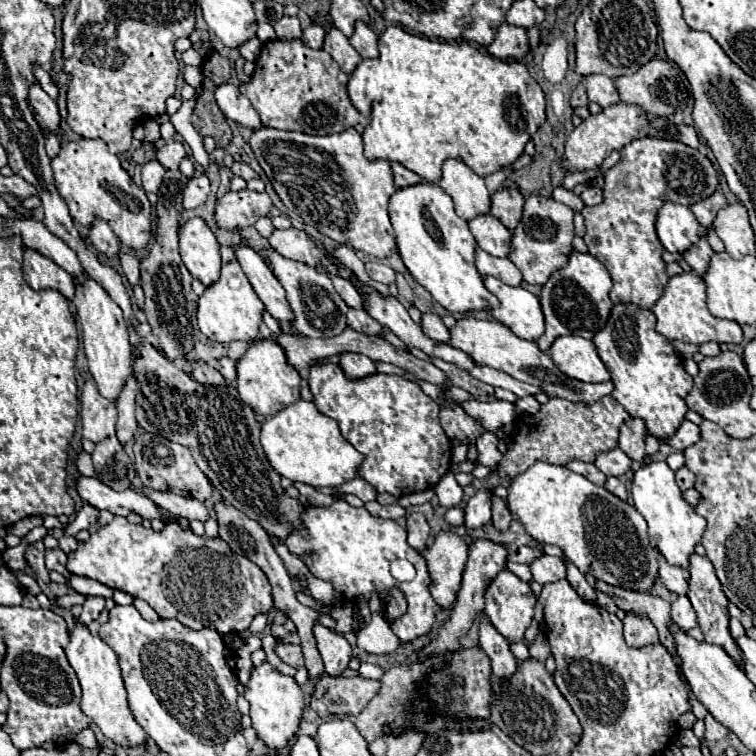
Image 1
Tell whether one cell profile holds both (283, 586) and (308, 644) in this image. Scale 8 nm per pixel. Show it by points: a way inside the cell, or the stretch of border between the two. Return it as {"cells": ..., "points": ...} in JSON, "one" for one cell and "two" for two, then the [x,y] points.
{"cells":"one","points":[[301,613]]}

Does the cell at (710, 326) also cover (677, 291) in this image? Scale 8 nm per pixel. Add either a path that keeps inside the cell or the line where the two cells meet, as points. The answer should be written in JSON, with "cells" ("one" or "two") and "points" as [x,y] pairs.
{"cells":"one","points":[[702,326]]}

